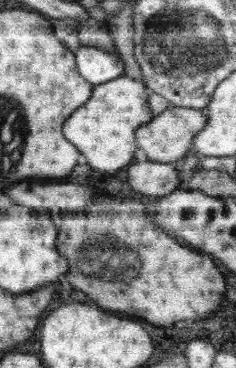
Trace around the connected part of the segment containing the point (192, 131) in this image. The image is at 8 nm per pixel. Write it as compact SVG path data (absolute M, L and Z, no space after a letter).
M171 106L137 130L137 144L147 154L149 161L174 163L185 157L186 152L192 147L193 138L207 124L207 119L208 116L202 109Z

